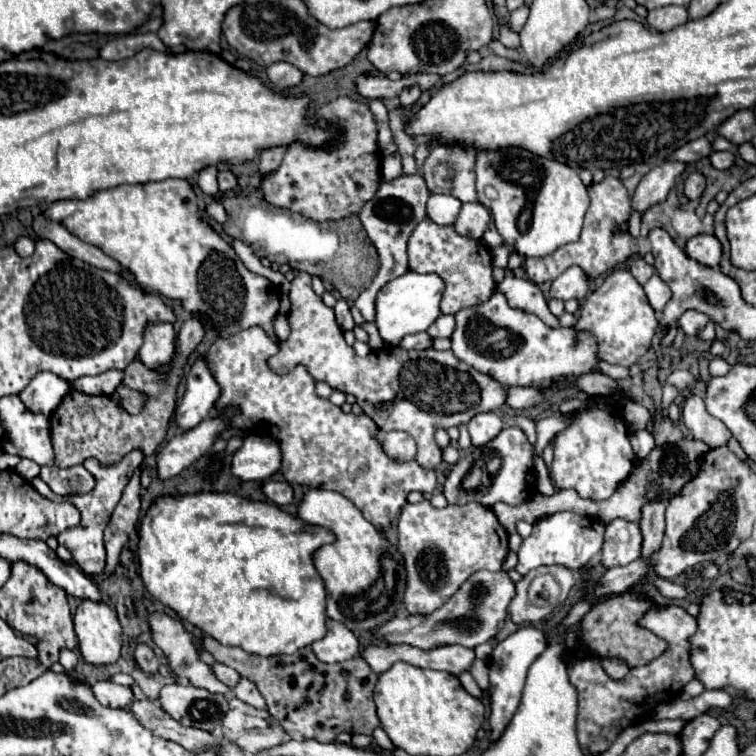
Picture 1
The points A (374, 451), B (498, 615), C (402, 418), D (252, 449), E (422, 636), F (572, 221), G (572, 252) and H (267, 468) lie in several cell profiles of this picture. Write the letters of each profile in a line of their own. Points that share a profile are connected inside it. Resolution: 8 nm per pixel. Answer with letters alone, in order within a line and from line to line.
A
B E
C
D H
F
G

